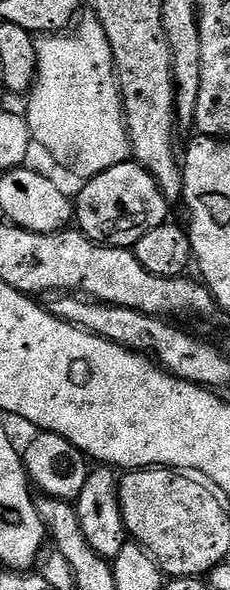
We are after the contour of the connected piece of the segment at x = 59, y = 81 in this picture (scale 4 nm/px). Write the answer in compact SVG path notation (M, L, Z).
M88 17L87 20L76 22L73 29L66 33L47 33L36 42L37 57L39 65L35 69L35 81L31 84L29 94L26 96L27 111L25 110L25 118L29 129L31 130L32 140L36 144L39 143L60 163L63 167L68 167L75 175L83 175L84 180L89 180L97 173L105 173L105 169L113 169L113 165L121 165L128 162L132 158L131 142L129 141L129 133L127 132L127 118L123 112L123 92L119 90L119 78L115 76L115 62L113 61L113 49L109 45L109 37L105 33L105 29L99 24L99 20L94 17Z

